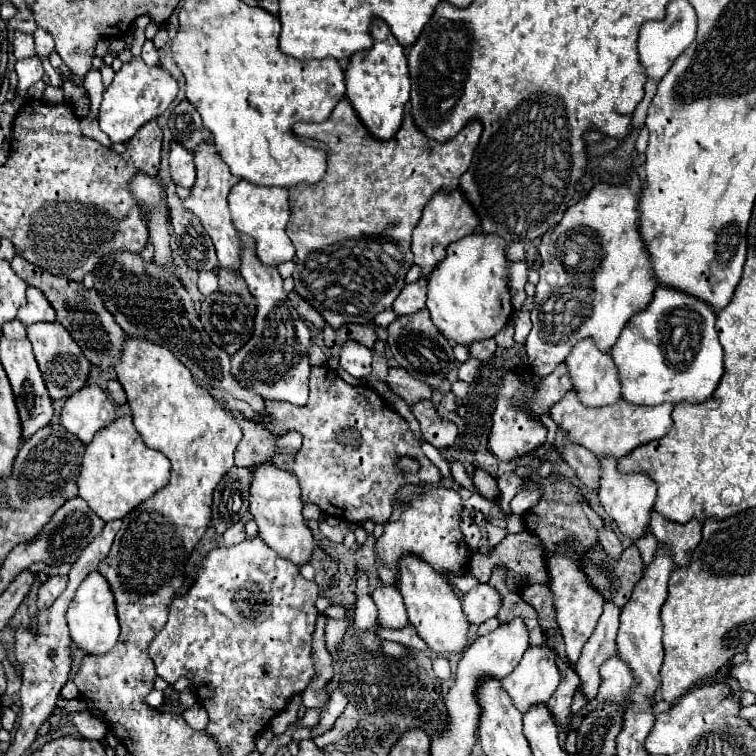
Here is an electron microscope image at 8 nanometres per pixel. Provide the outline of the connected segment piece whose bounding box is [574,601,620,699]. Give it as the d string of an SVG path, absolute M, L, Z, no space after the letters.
M612 601L604 603L604 613L598 621L596 631L588 639L588 643L582 649L582 655L576 663L576 673L582 679L582 689L586 693L586 699L594 697L594 691L598 691L598 667L608 655L616 649L616 631L618 631L618 619L620 619L620 607Z

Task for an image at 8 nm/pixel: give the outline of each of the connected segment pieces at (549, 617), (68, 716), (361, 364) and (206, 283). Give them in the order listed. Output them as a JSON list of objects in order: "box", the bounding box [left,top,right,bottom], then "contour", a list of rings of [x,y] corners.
[{"box":[520,584,556,629],"contour":[[[533,584],[520,589],[522,599],[526,599],[526,603],[530,603],[538,615],[542,615],[542,629],[554,629],[556,627],[556,619],[554,619],[554,605],[552,605],[552,595],[546,584]]]},{"box":[54,707,108,741],"contour":[[[56,707],[54,709],[54,715],[60,717],[60,719],[66,719],[70,725],[74,725],[80,731],[80,735],[86,737],[86,739],[98,739],[98,741],[102,741],[106,737],[106,733],[108,733],[106,725],[98,717],[90,715],[90,711],[68,713],[66,709]]]},{"box":[340,341,372,379],"contour":[[[346,341],[340,351],[340,365],[356,379],[366,379],[370,375],[372,351],[358,341]]]},{"box":[198,271,218,295],"contour":[[[202,271],[198,277],[198,289],[202,295],[210,295],[214,293],[218,287],[218,275],[216,271]]]}]

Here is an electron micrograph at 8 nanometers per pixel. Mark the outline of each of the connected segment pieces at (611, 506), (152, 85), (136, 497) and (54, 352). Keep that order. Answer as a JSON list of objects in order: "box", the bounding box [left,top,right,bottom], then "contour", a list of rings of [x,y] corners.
[{"box":[600,455,656,539],"contour":[[[612,455],[600,457],[600,503],[624,535],[636,539],[648,529],[654,499],[656,487],[646,473],[620,473],[618,459],[614,459]]]},{"box":[98,59,178,143],"contour":[[[142,59],[124,63],[114,75],[114,81],[104,89],[104,99],[98,113],[100,129],[110,137],[112,143],[128,141],[144,123],[162,115],[178,93],[178,83],[164,67],[148,67]]]},{"box":[78,417,170,521],"contour":[[[118,417],[114,423],[98,431],[92,443],[86,447],[82,459],[82,473],[78,477],[80,497],[90,505],[90,509],[104,521],[114,521],[126,517],[142,501],[150,499],[166,487],[170,479],[170,461],[164,453],[146,447],[138,435],[130,417]]]},{"box":[28,321,90,399],"contour":[[[58,321],[30,325],[28,327],[28,339],[34,347],[38,367],[42,371],[44,383],[46,383],[52,399],[66,399],[66,397],[70,397],[72,391],[86,385],[88,375],[90,375],[90,361],[84,357],[78,343],[70,337],[70,333]]]}]

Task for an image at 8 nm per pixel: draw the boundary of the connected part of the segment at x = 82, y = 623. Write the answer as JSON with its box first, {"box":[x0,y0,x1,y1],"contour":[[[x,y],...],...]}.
{"box":[68,571,120,655],"contour":[[[94,571],[94,575],[88,575],[78,587],[76,597],[68,607],[68,627],[72,643],[78,645],[86,655],[106,655],[116,645],[120,627],[114,609],[114,597],[108,583],[98,571]]]}

